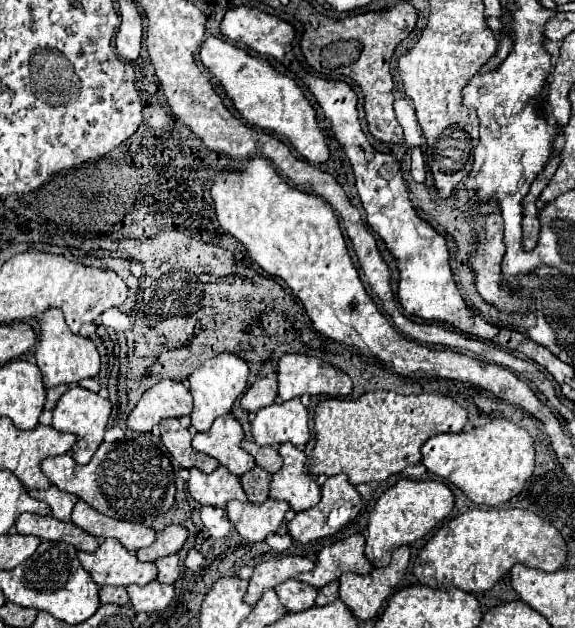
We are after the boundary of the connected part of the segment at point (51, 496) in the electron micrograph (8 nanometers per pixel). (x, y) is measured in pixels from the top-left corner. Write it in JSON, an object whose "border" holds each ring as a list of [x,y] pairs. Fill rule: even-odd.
{"border":[[[50,485],[48,489],[44,491],[38,491],[38,489],[32,489],[30,495],[38,501],[46,501],[52,509],[52,515],[56,519],[62,519],[62,521],[70,521],[70,515],[72,515],[72,509],[74,509],[74,503],[78,503],[78,495],[74,493],[66,493],[54,485]]]}

